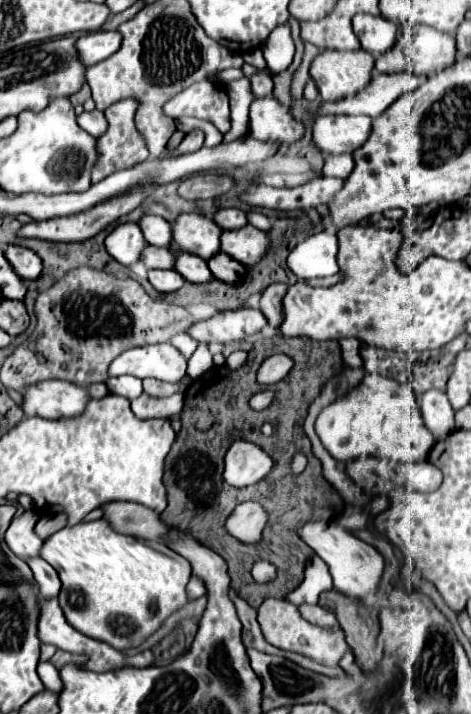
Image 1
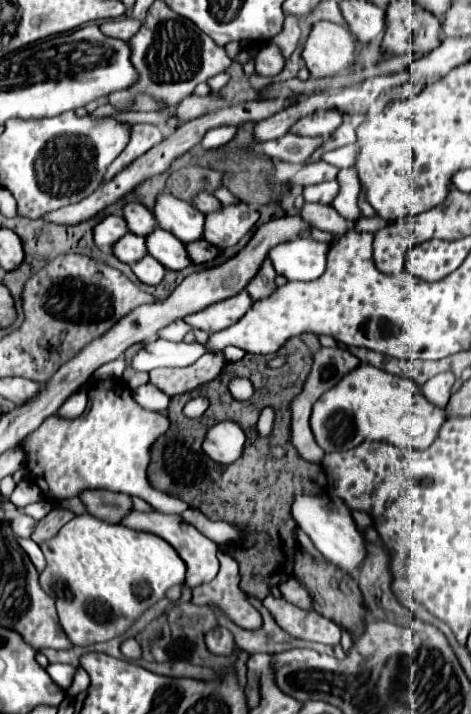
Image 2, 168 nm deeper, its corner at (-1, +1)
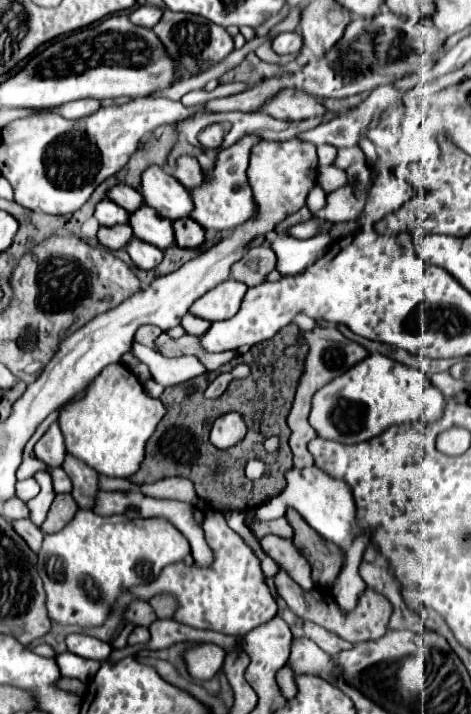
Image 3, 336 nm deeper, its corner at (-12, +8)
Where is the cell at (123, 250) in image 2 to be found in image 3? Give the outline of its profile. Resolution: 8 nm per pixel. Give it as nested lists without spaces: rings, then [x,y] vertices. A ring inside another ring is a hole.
[[[116,225],[116,227],[100,227],[98,231],[98,241],[116,251],[116,249],[126,249],[126,245],[134,239],[134,231],[130,225]]]

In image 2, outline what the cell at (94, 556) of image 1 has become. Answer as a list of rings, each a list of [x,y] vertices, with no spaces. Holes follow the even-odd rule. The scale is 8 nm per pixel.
[[[81,514],[69,520],[53,538],[41,542],[41,550],[47,562],[39,574],[41,588],[55,600],[59,624],[65,636],[79,646],[107,642],[123,634],[141,612],[165,598],[165,592],[171,586],[183,584],[185,580],[185,562],[173,546],[169,546],[169,542],[149,532],[137,532],[119,524],[97,520],[91,514]]]

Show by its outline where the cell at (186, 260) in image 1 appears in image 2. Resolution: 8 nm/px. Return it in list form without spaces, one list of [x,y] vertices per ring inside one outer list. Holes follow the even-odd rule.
[[[157,228],[149,238],[145,238],[145,246],[149,250],[149,256],[153,256],[157,262],[161,262],[169,270],[181,270],[191,264],[185,252],[185,244],[177,242],[173,234]]]

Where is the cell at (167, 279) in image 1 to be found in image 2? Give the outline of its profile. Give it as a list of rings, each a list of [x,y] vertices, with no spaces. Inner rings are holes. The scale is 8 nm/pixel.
[[[151,256],[141,258],[141,262],[135,262],[131,270],[143,284],[159,284],[165,276],[165,268]]]

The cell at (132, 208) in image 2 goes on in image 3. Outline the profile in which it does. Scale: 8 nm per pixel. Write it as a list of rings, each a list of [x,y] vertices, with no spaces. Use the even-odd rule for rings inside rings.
[[[116,185],[116,187],[112,187],[108,191],[108,197],[114,203],[118,203],[120,207],[124,207],[128,213],[132,213],[132,211],[136,211],[136,209],[140,209],[144,205],[142,193],[136,191],[136,189],[132,189],[132,187],[128,187],[128,185]]]

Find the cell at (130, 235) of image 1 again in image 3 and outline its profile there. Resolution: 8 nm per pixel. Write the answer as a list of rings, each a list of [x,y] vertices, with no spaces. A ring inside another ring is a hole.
[[[104,199],[96,205],[96,219],[100,221],[102,227],[114,227],[120,223],[128,223],[130,213],[124,211],[120,205],[116,205],[110,199]]]

